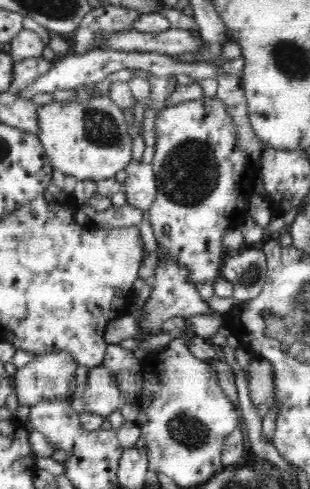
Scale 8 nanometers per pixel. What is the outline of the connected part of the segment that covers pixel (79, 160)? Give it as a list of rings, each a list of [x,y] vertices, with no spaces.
[[[99,95],[83,102],[67,101],[37,107],[37,136],[55,169],[78,180],[115,177],[131,162],[133,139],[130,118],[108,96]]]

